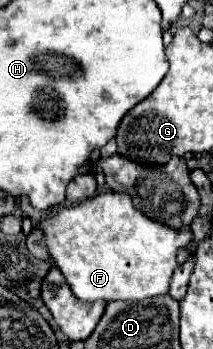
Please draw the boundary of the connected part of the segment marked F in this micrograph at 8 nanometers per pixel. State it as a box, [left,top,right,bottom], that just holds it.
[36,192,192,302]

